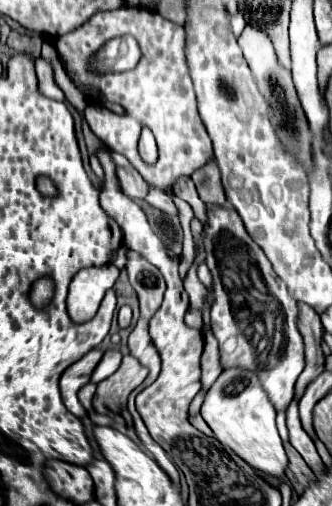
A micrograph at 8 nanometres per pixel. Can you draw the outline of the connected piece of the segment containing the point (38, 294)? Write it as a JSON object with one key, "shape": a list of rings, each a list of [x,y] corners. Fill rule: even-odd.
{"shape":[[[39,279],[33,287],[33,293],[31,293],[31,299],[37,307],[43,307],[49,303],[49,297],[53,293],[53,283],[49,279]]]}

